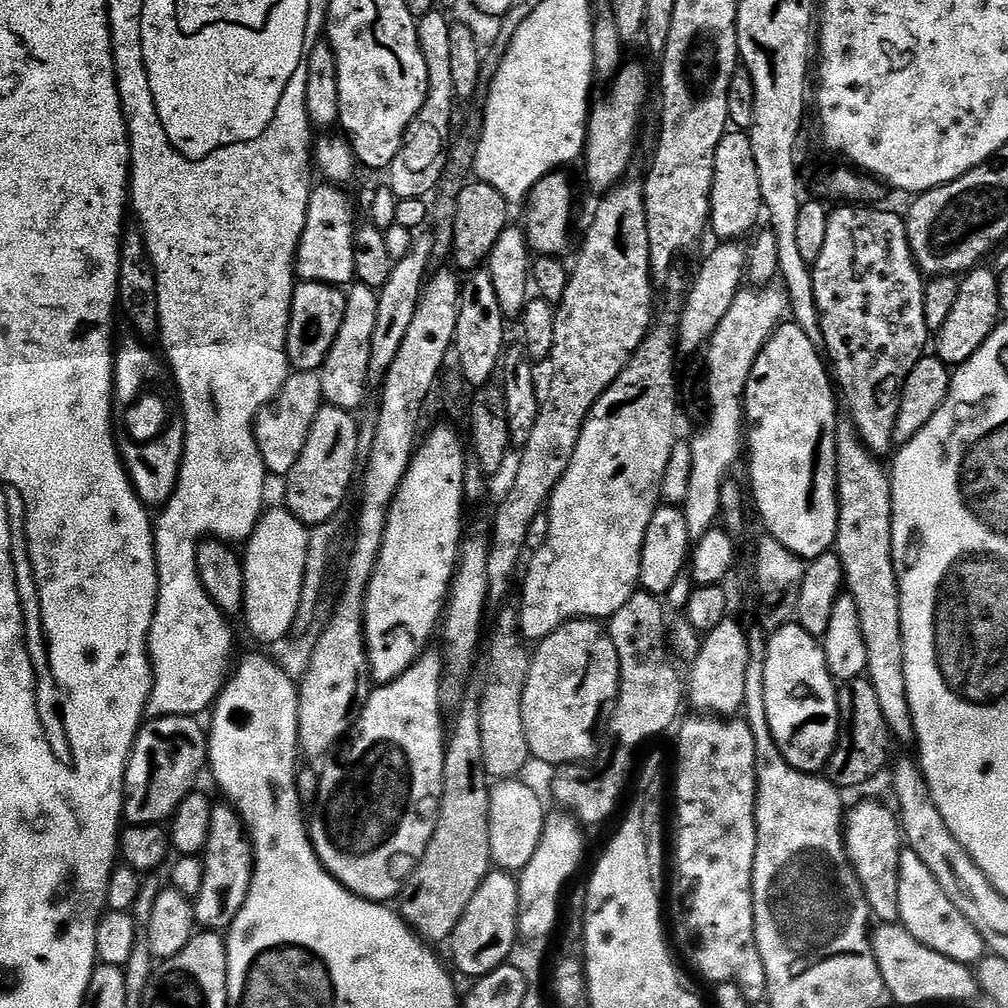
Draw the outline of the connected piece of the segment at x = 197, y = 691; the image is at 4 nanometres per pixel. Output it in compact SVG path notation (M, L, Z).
M178 556L176 570L170 570L170 582L158 582L158 595L154 600L154 611L146 628L147 655L150 657L150 687L147 690L146 704L156 704L156 696L176 698L176 716L191 717L192 712L200 712L216 696L216 691L225 683L224 671L228 668L228 651L232 640L220 624L212 621L213 609L209 597L202 587L194 567L194 556Z

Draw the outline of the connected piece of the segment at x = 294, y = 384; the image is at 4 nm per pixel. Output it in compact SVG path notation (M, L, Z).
M293 371L281 385L279 392L260 409L254 421L254 439L256 450L269 473L273 472L274 475L284 478L292 471L312 424L312 400L319 401L321 396L320 381L313 373Z

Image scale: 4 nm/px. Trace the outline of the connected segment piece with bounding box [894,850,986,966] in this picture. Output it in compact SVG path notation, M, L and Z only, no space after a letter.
M911 850L900 853L898 867L894 873L894 899L896 902L896 916L901 920L903 931L909 932L919 942L930 950L945 955L946 958L958 963L972 966L976 961L985 959L986 949L984 939L974 930L972 923L958 911L949 909L949 899L918 854Z

